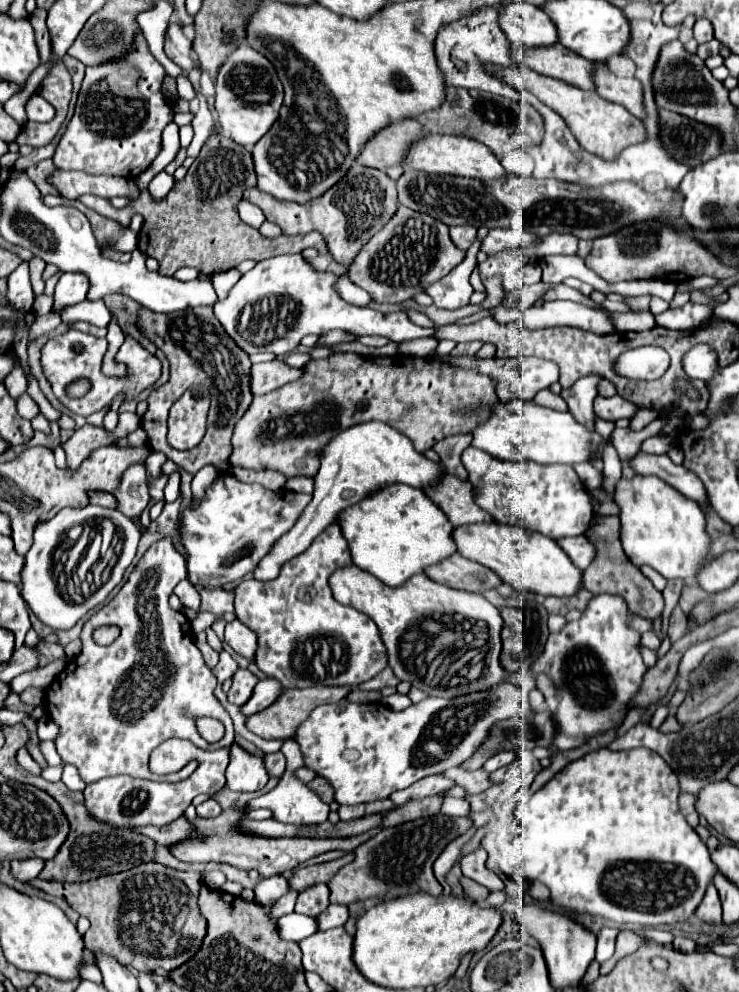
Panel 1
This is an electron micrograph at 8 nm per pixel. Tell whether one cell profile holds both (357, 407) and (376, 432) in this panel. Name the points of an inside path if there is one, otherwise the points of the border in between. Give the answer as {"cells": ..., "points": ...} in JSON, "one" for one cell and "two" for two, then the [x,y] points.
{"cells":"two","points":[[341,432],[362,422],[377,420],[390,425],[393,429],[397,429],[399,433],[404,435]]}

